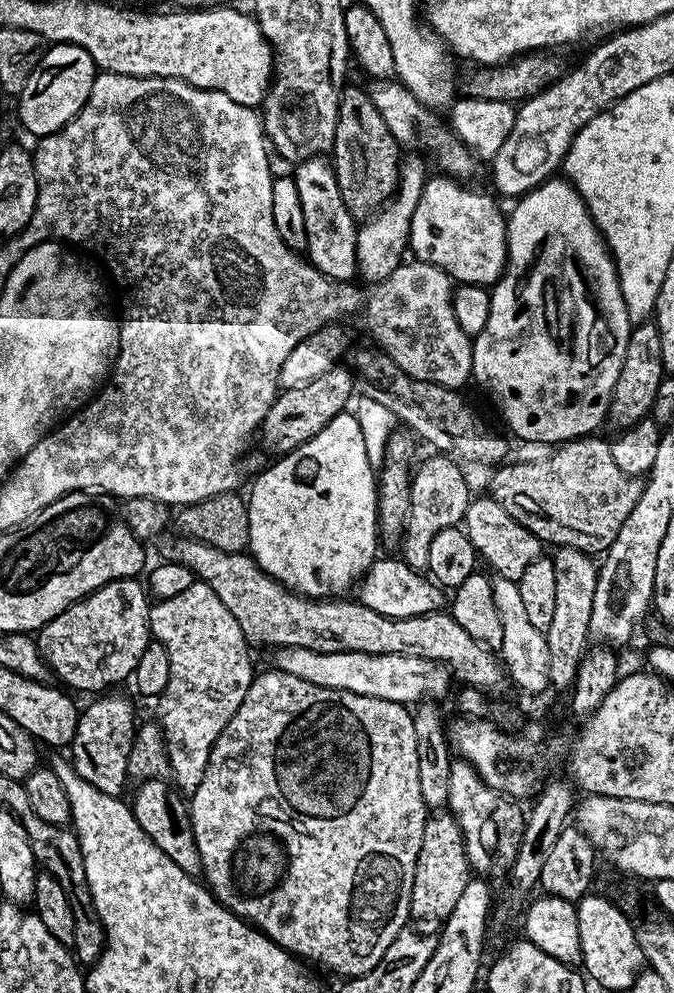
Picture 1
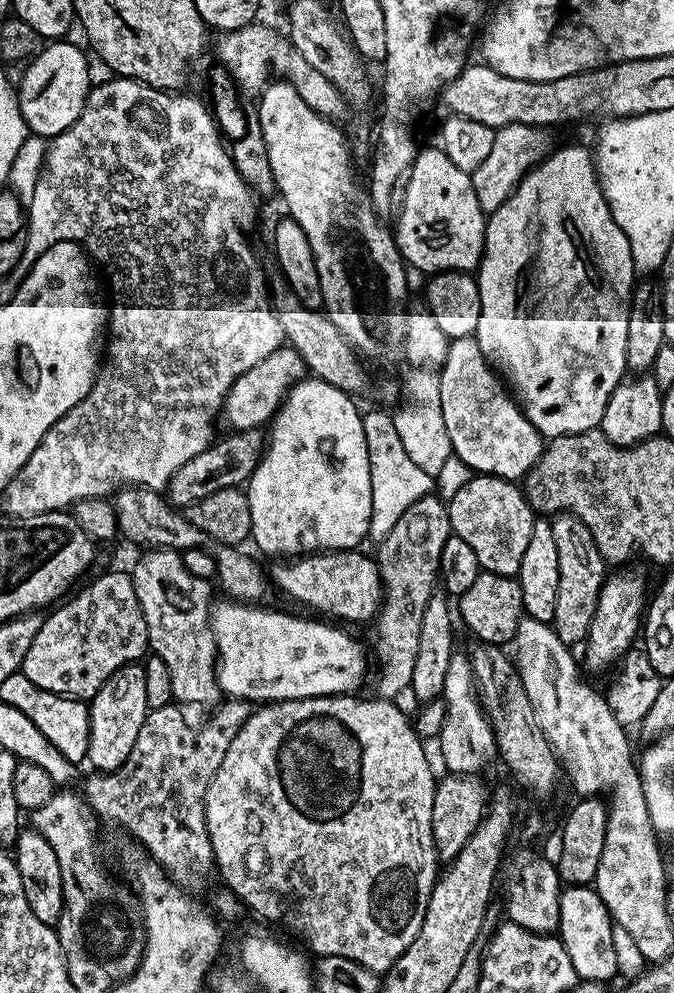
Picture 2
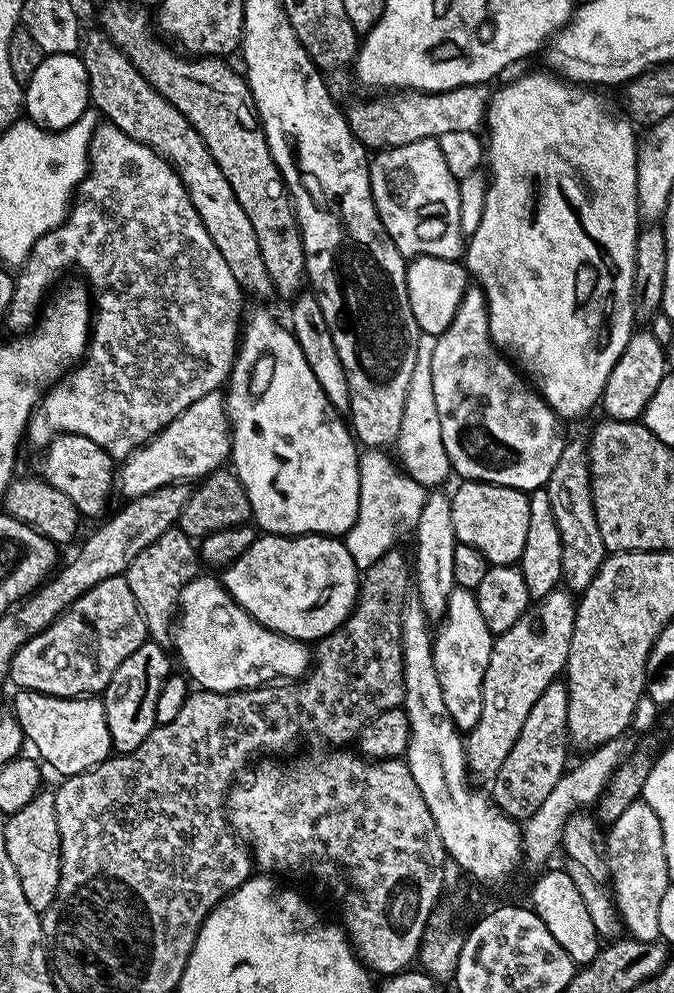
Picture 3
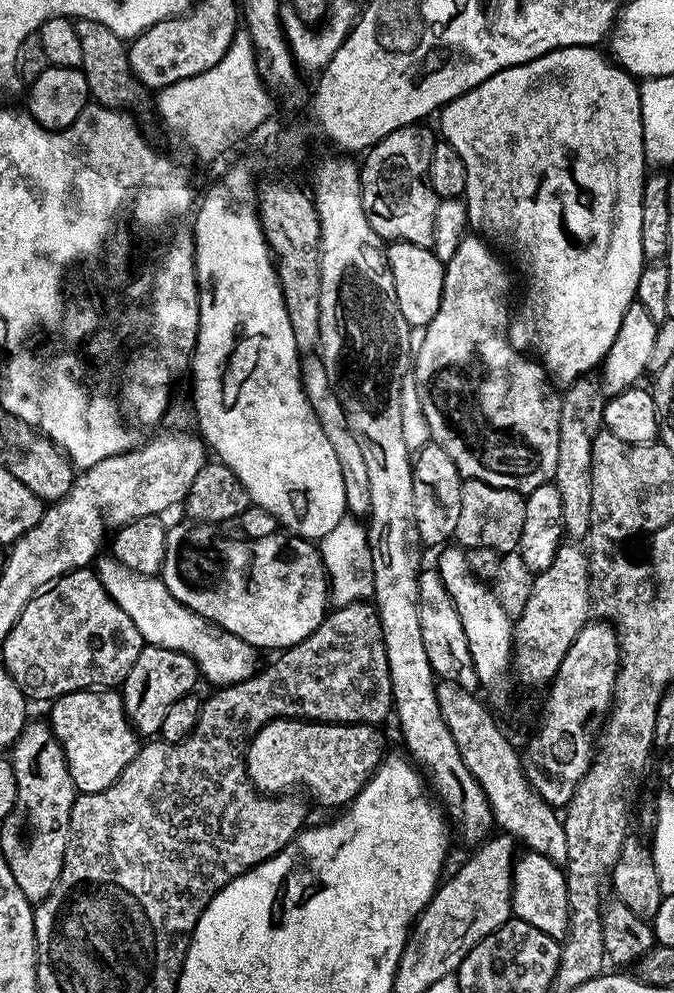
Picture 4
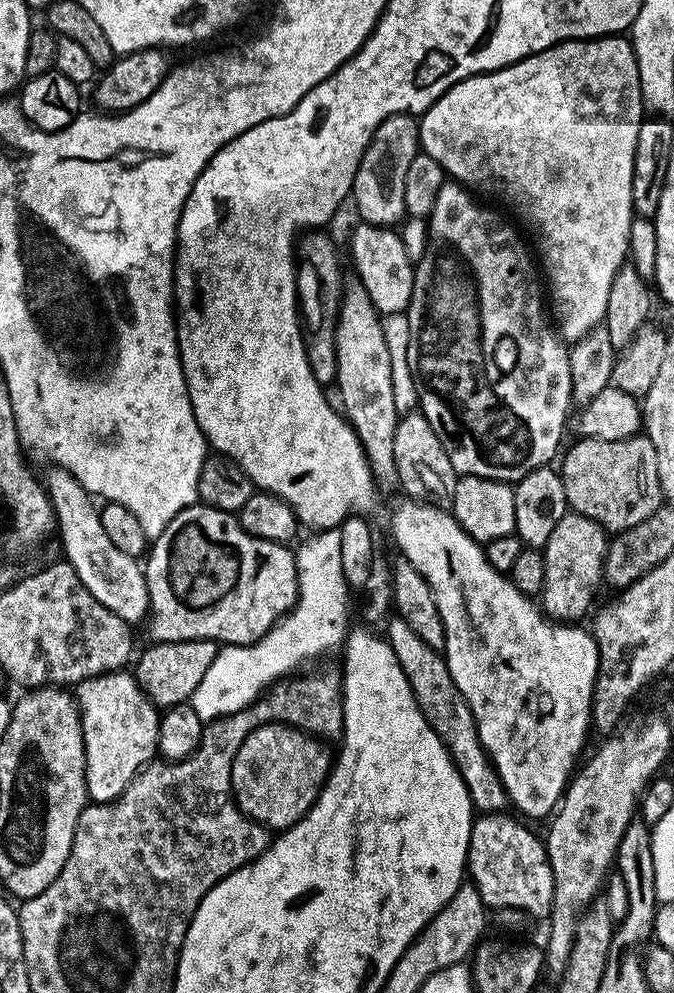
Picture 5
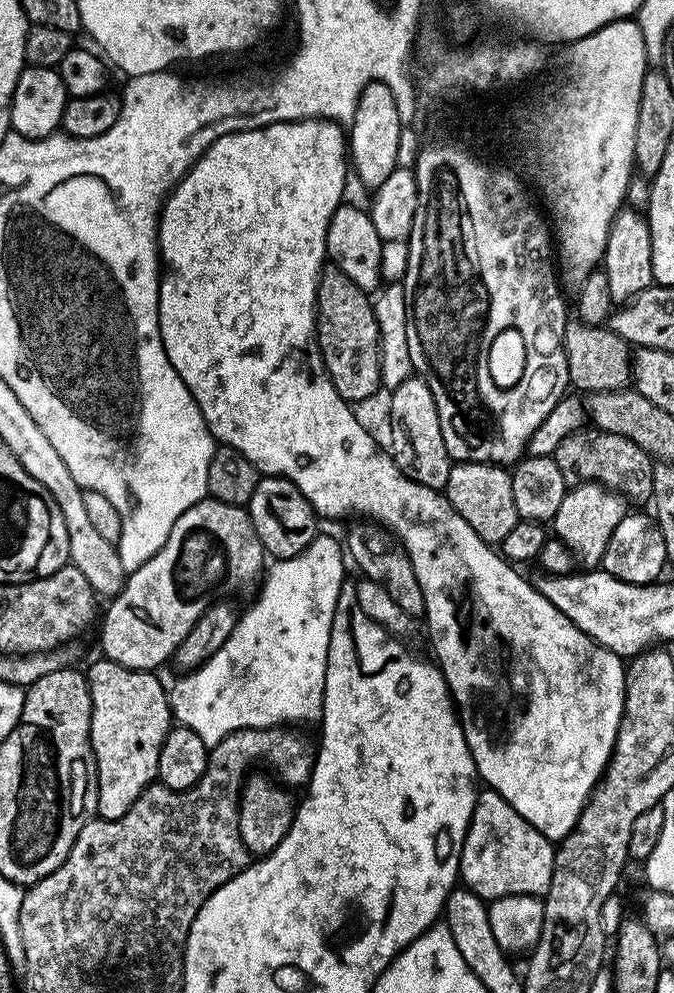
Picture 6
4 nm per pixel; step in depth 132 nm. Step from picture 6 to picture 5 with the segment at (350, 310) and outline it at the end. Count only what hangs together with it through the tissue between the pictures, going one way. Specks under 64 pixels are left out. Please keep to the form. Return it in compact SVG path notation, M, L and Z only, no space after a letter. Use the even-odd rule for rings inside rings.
M324 230L303 233L296 241L294 259L296 303L302 321L306 362L310 366L310 374L314 374L321 386L332 386L336 382L336 319L340 313L340 293L344 290L346 275L340 269L340 252L326 233Z

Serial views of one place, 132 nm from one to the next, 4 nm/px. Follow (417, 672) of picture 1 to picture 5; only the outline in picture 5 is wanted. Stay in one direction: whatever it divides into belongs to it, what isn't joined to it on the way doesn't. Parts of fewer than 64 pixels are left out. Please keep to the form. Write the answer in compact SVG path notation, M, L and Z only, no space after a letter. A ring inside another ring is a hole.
M49 467L49 472L42 476L45 492L52 504L52 515L58 521L60 540L64 543L66 562L74 566L78 578L82 578L82 586L102 602L118 618L122 618L129 626L143 621L148 614L148 591L144 581L143 567L137 557L127 556L114 542L110 542L106 530L102 530L100 508L94 503L93 497L64 468Z

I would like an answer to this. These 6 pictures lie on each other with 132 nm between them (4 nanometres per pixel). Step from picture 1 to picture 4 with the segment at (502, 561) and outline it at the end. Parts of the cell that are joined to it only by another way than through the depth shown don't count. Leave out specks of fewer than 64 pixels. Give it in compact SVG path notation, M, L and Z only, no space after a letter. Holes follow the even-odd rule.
M465 479L462 486L462 511L458 513L458 530L454 540L461 549L490 546L502 554L519 549L522 522L526 522L525 495L513 489L488 485L484 481Z

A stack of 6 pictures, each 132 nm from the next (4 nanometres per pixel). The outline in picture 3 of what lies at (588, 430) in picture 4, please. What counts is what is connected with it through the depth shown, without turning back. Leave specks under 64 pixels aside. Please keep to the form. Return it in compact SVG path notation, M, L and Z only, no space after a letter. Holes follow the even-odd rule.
M569 439L564 445L558 463L550 474L546 491L550 494L550 507L554 510L554 522L558 522L558 534L562 534L562 580L567 591L579 594L594 582L594 574L602 566L606 549L598 530L598 518L592 501L592 466L586 455L582 439Z

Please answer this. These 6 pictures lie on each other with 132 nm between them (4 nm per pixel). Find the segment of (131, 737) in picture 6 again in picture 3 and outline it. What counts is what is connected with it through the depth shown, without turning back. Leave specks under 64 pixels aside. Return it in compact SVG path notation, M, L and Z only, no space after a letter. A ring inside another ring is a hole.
M23 690L15 694L17 696L12 700L11 711L24 732L25 741L33 744L37 752L35 755L45 765L48 763L54 771L60 772L61 777L82 774L113 755L103 699L47 696L41 692Z

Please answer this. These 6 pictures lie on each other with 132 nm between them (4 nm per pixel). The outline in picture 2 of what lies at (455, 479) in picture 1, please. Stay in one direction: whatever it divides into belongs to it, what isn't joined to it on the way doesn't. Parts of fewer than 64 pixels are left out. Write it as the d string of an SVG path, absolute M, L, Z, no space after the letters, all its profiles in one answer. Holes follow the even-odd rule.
M436 494L423 496L398 518L394 530L386 534L384 540L379 541L377 552L374 552L376 565L380 568L380 583L382 585L382 599L380 610L374 617L376 637L372 640L372 648L380 659L380 692L384 698L396 698L399 692L407 693L414 674L414 658L418 658L418 634L422 634L422 614L426 614L426 602L438 586L440 575L440 559L442 546L446 546L448 537L452 535L452 527L448 521L448 509L445 501L439 500Z

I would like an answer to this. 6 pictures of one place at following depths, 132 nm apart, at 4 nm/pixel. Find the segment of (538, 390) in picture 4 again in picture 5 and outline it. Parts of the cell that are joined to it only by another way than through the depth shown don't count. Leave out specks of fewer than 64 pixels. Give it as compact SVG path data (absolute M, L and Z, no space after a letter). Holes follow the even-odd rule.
M445 182L442 190L438 190L438 198L434 198L434 210L426 218L428 243L420 260L414 264L416 274L414 290L406 313L408 361L416 383L419 411L424 414L430 426L433 427L434 433L441 440L457 475L486 477L488 480L501 480L504 483L514 484L526 474L533 472L535 468L545 467L551 461L548 459L556 451L557 453L561 451L560 439L564 436L564 423L568 420L568 408L573 407L570 358L568 357L570 348L550 323L550 316L546 311L546 300L542 295L542 280L538 275L537 265L536 268L532 265L533 253L530 248L530 253L528 253L528 248L520 241L519 234L498 213L483 208L475 199L479 200L463 184L455 182Z

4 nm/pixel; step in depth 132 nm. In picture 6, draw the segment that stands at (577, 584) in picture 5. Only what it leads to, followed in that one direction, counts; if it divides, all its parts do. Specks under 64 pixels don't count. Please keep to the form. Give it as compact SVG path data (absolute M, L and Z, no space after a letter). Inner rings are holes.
M578 484L569 487L562 498L562 506L558 506L558 514L550 521L555 539L561 540L577 561L580 560L585 569L596 570L601 567L606 546L610 546L610 538L614 534L618 522L626 515L626 501L619 492L611 492L601 484Z

